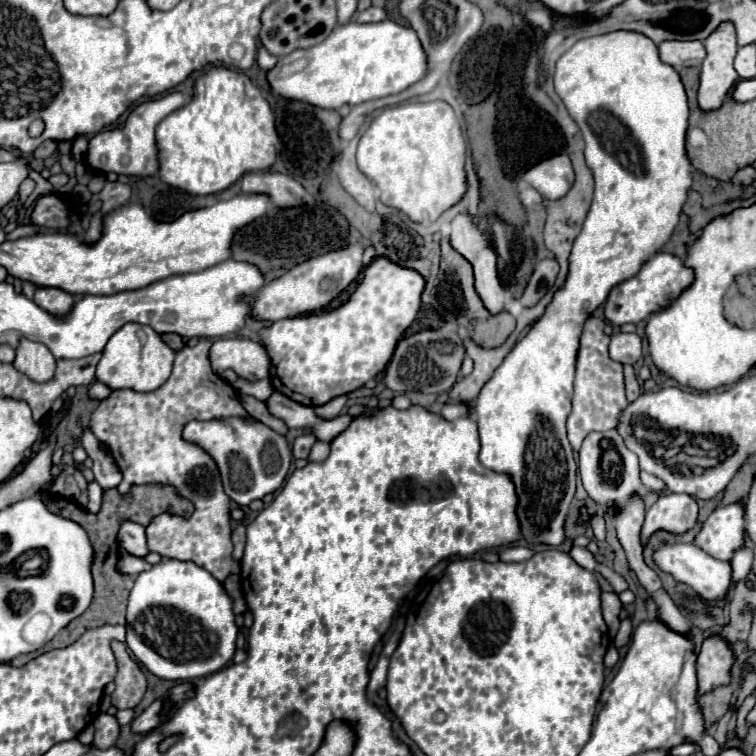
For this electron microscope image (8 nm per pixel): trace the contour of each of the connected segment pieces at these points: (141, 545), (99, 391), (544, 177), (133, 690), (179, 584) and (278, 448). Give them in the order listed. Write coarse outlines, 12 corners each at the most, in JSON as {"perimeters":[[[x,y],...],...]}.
{"perimeters":[[[124,522],[118,544],[136,558],[150,554],[146,530]],[[94,382],[88,390],[92,400],[106,400],[112,390],[102,384]],[[566,154],[528,168],[522,178],[544,198],[570,190],[574,170]],[[112,644],[118,662],[116,708],[134,708],[146,676],[126,644]],[[192,562],[140,572],[126,644],[156,676],[232,662],[232,598]],[[244,418],[188,422],[240,506],[282,488],[284,436]]]}

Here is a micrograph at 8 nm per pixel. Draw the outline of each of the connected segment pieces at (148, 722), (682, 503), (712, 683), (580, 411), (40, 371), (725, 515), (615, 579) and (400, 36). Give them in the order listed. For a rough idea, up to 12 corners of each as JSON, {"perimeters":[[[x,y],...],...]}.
{"perimeters":[[[154,700],[132,722],[134,732],[146,734],[160,726],[164,704]],[[666,492],[646,512],[642,546],[658,530],[694,528],[698,506],[688,494]],[[704,638],[696,696],[732,682],[736,654],[728,640]],[[604,320],[580,338],[568,440],[616,428],[626,408],[622,364]],[[24,338],[14,366],[34,382],[54,376],[56,360],[44,344]],[[738,504],[716,508],[694,544],[730,560],[744,540]],[[598,563],[594,571],[610,582],[616,594],[628,589],[625,579],[612,568]],[[338,24],[278,60],[274,94],[338,110],[424,78],[412,28]]]}

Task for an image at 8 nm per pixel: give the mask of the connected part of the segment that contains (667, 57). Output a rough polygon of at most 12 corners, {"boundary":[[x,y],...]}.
{"boundary":[[666,40],[658,46],[662,62],[676,70],[700,66],[700,40]]}

